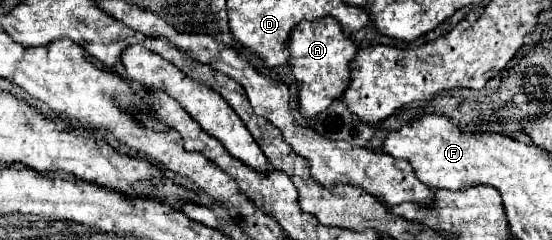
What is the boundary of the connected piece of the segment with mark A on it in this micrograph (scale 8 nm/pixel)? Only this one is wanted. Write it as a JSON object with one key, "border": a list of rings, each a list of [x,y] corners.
{"border":[[[334,17],[304,21],[290,35],[290,67],[298,83],[298,105],[304,117],[314,117],[340,99],[350,85],[350,61],[356,55],[356,45],[344,35]]]}

